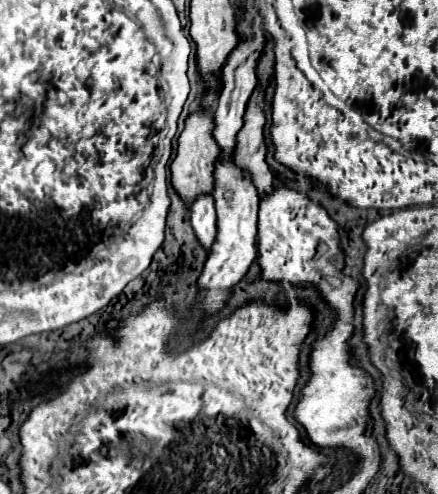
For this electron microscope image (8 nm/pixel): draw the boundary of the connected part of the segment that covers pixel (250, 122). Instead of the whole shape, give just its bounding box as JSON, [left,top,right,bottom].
[236,85,272,195]

